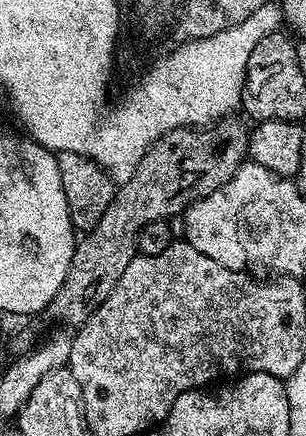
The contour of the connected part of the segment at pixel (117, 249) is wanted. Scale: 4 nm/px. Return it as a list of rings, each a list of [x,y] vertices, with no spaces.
[[[226,117],[203,127],[177,127],[154,141],[147,149],[146,155],[139,161],[131,179],[116,188],[111,205],[107,205],[107,213],[99,217],[99,225],[84,232],[76,240],[71,257],[71,269],[67,269],[67,277],[63,277],[59,293],[49,304],[48,314],[53,314],[61,322],[58,324],[80,329],[89,317],[96,313],[99,305],[111,293],[111,289],[115,289],[119,277],[123,277],[123,269],[127,269],[127,265],[131,265],[131,261],[139,254],[137,234],[141,232],[141,228],[156,219],[172,220],[172,215],[180,216],[185,208],[190,207],[195,201],[215,193],[219,185],[227,185],[227,181],[231,181],[231,177],[241,168],[241,164],[246,162],[249,153],[249,133],[250,128],[244,127],[237,117]]]

